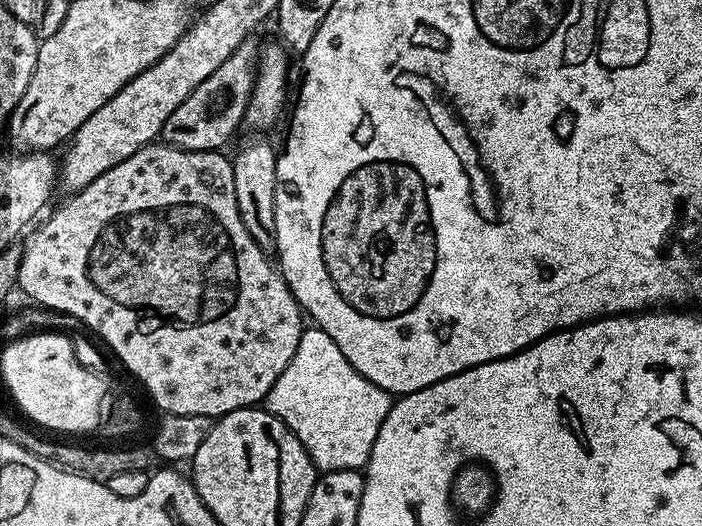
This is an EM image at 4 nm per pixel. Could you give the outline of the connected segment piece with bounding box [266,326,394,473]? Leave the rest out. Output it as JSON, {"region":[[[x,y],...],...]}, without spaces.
{"region":[[[318,326],[305,327],[298,342],[298,352],[290,366],[278,374],[268,392],[267,411],[273,412],[302,442],[306,454],[321,473],[334,470],[360,470],[370,458],[374,438],[390,414],[393,397],[374,382],[362,378],[334,346],[330,334]]]}

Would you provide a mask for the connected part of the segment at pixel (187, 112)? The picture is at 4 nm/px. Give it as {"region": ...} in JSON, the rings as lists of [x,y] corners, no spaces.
{"region":[[[252,38],[244,40],[242,46],[238,46],[238,50],[234,50],[234,54],[230,58],[226,58],[226,62],[222,62],[222,66],[218,66],[218,70],[214,70],[214,74],[210,74],[210,78],[206,78],[206,82],[202,82],[202,86],[198,86],[198,90],[194,90],[194,94],[190,94],[190,98],[186,98],[186,102],[182,102],[182,106],[178,106],[178,110],[174,110],[174,114],[170,114],[170,118],[166,118],[166,126],[162,126],[159,135],[159,139],[163,143],[182,150],[214,152],[223,149],[225,147],[223,144],[231,142],[232,135],[244,124],[244,115],[256,81],[258,44],[255,44],[254,41],[255,39]]]}

